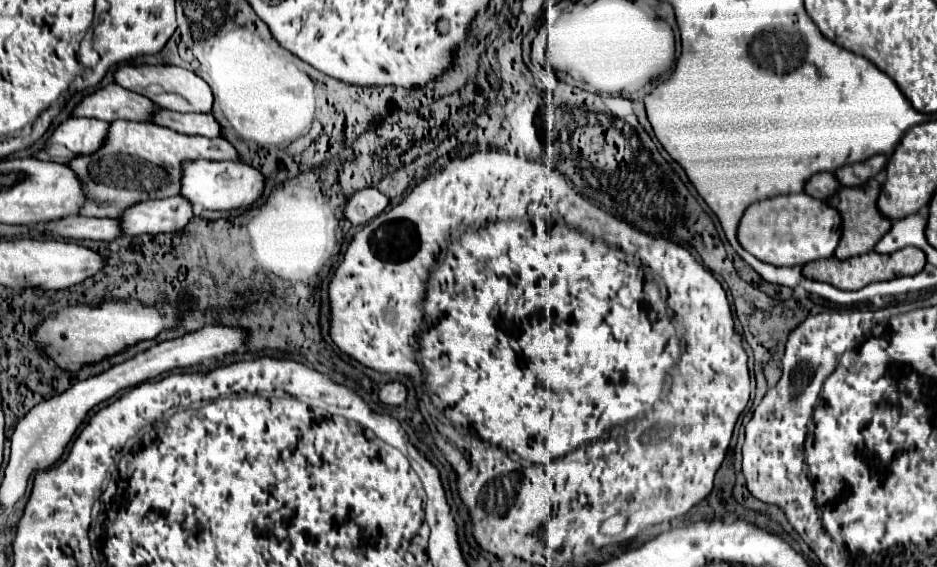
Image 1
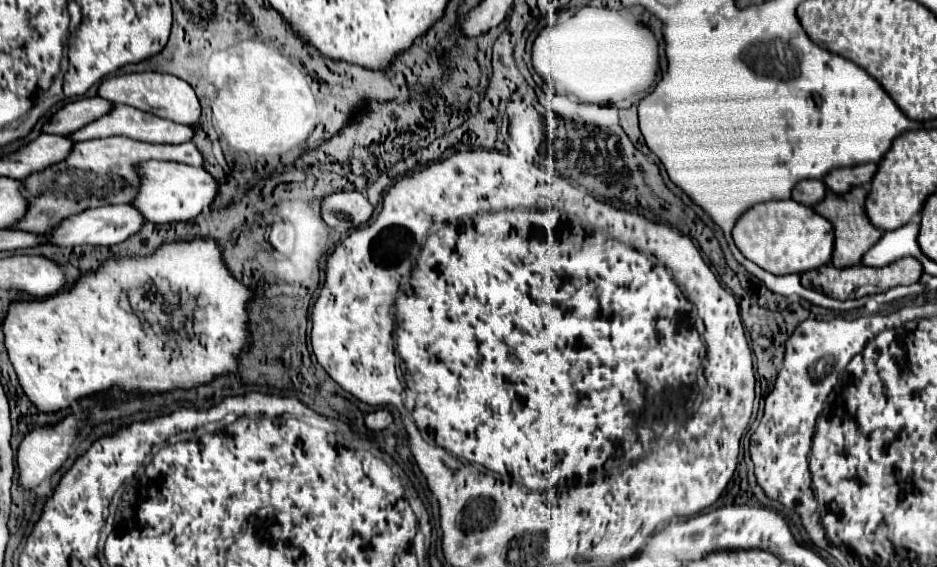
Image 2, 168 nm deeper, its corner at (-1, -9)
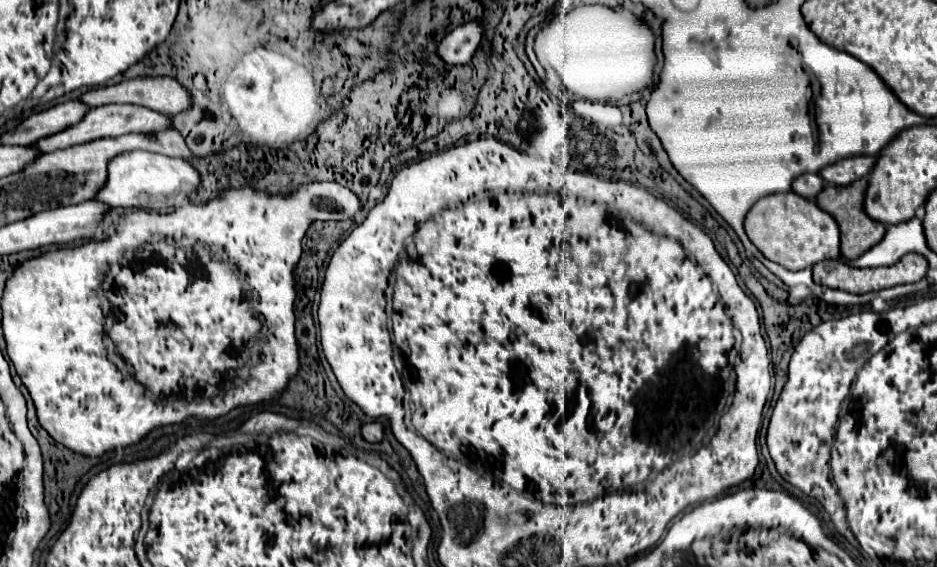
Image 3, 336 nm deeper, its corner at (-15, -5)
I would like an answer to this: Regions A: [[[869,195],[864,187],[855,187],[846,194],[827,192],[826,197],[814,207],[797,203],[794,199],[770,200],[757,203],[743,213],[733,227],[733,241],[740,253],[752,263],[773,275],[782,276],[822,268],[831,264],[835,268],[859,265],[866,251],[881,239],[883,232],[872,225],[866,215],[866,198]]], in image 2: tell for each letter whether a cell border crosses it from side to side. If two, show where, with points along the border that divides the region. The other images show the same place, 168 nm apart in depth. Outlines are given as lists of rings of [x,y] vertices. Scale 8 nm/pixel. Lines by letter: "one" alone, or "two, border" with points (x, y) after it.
A: two, border (813, 207), (833, 227), (834, 240), (831, 263)

